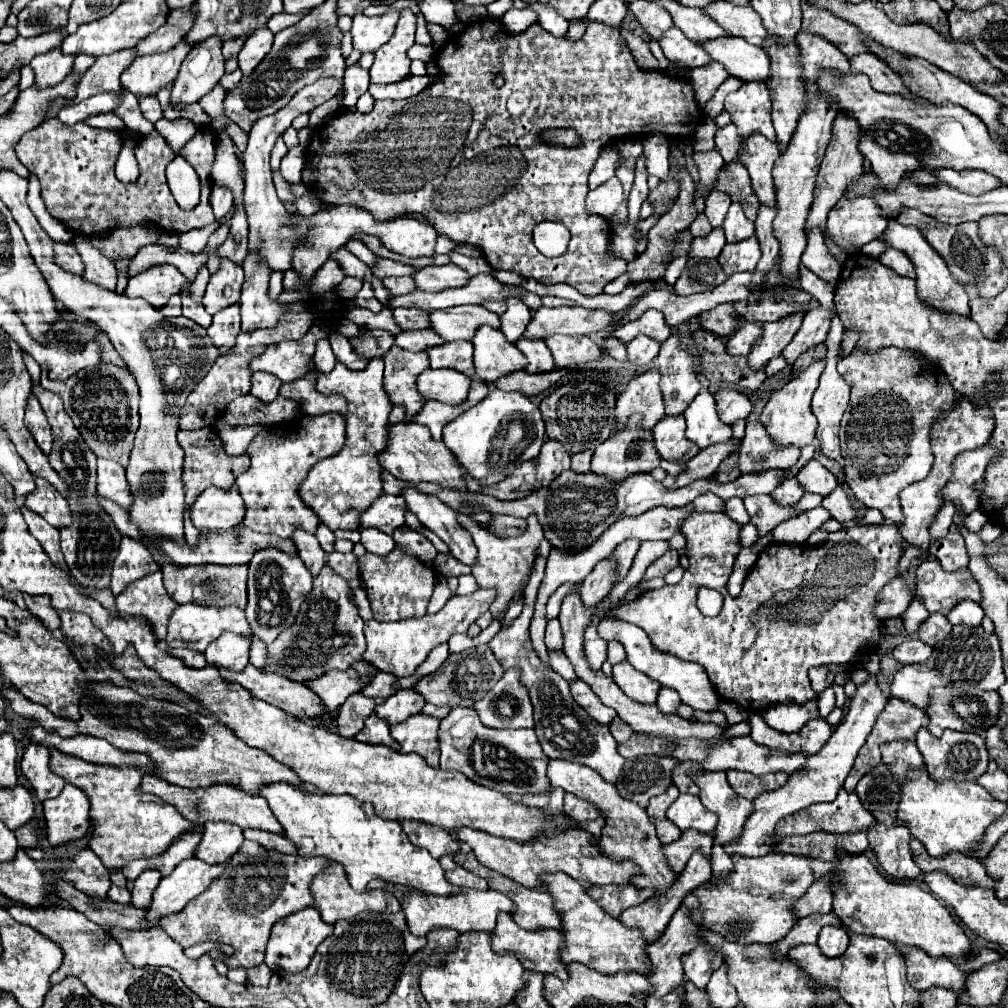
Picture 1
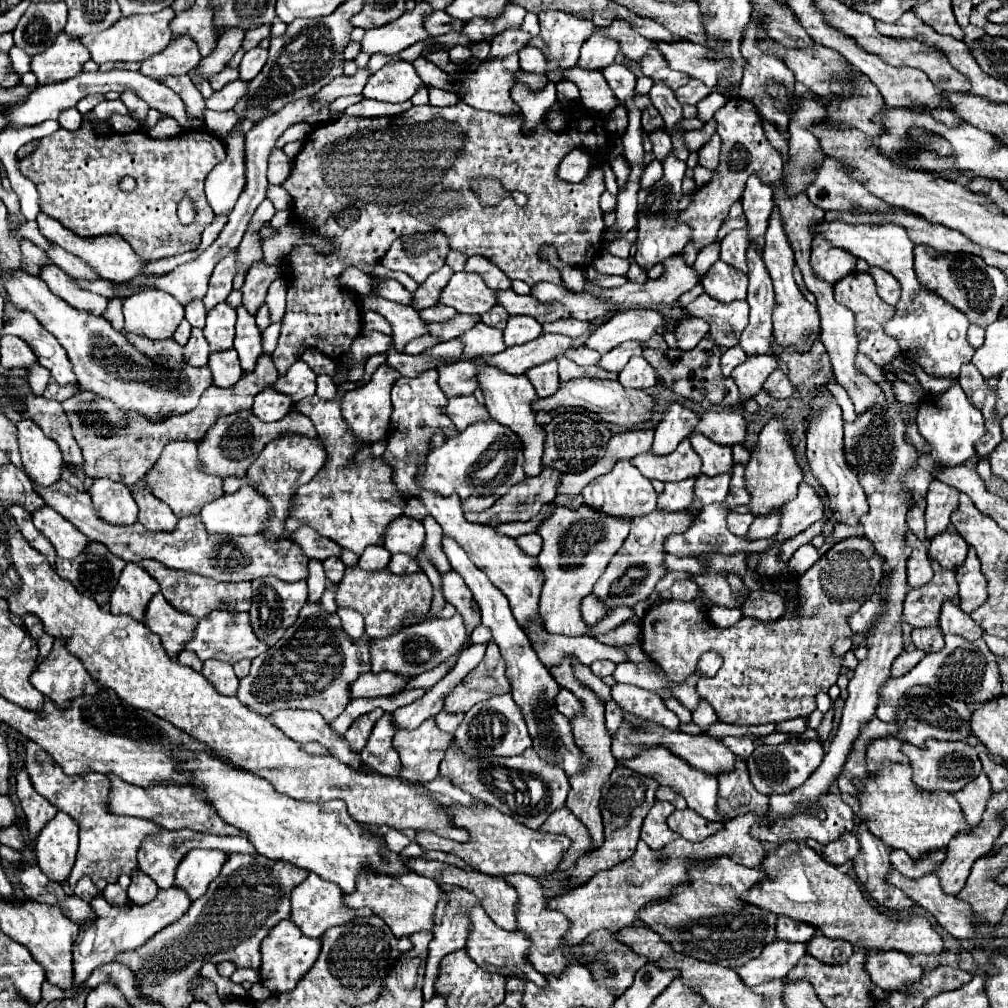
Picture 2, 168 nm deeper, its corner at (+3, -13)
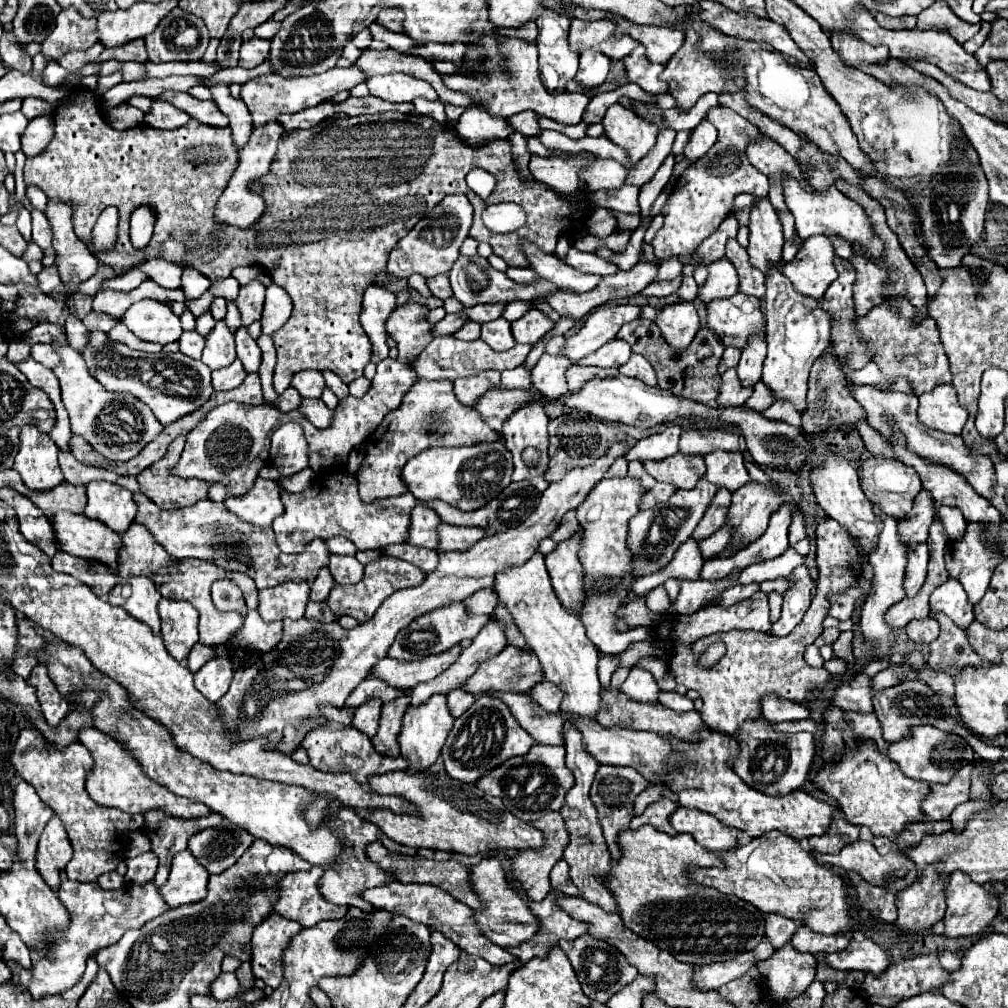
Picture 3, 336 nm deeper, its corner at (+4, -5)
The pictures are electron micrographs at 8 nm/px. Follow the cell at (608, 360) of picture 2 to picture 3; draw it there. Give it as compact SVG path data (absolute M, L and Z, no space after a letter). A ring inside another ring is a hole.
M611 339L609 343L605 343L603 347L599 347L595 353L583 357L583 359L577 361L577 363L581 363L581 365L597 365L597 367L619 367L619 365L623 365L629 357L631 357L631 345L627 345L627 341L623 341L623 339Z

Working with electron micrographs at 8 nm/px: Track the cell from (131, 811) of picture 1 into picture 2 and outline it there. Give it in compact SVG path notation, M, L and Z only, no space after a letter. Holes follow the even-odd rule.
M28 741L26 747L26 771L30 775L32 787L52 801L52 805L58 811L64 811L78 823L78 837L80 847L76 855L76 863L72 867L72 873L68 875L68 885L74 889L76 883L86 875L92 879L92 883L104 891L108 883L116 883L116 879L126 873L130 875L138 863L136 863L136 851L142 843L142 839L150 833L158 833L160 827L156 827L148 819L136 819L136 817L118 817L108 813L106 809L106 797L110 789L110 781L102 773L86 773L86 775L66 775L60 765L52 761L52 757L34 741Z

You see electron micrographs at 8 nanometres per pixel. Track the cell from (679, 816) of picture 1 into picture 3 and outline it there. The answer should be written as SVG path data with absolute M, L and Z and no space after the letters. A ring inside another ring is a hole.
M677 807L669 821L677 833L693 835L693 839L709 851L723 851L737 845L737 829L725 827L715 817L699 809Z

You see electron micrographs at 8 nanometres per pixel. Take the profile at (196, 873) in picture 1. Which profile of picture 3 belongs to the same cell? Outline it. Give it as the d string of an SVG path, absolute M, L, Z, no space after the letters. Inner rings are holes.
M61 871L61 887L59 887L59 899L71 913L71 925L67 931L57 933L53 931L47 941L49 947L39 953L31 953L33 969L19 969L19 965L13 961L7 963L7 967L13 973L11 983L15 987L21 987L31 993L33 999L41 999L47 995L57 995L67 989L71 989L85 971L85 961L95 955L99 949L113 945L121 939L121 935L129 929L141 929L147 921L155 919L157 915L165 913L169 905L163 901L159 887L151 881L143 887L125 883L119 889L105 891L97 883L79 883L69 881L65 871Z

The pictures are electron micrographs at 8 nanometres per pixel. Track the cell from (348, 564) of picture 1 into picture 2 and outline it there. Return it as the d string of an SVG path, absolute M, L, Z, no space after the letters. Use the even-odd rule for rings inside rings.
M332 585L330 589L326 589L324 591L324 595L322 595L322 599L320 599L320 605L322 605L322 609L326 611L326 613L336 613L336 601L334 601L334 593L336 593L336 589L338 589L338 585Z

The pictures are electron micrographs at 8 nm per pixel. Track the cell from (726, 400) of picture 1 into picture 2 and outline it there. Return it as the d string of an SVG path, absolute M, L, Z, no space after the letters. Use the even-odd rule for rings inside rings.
M706 411L692 433L702 433L718 445L738 445L746 437L744 417L736 411Z

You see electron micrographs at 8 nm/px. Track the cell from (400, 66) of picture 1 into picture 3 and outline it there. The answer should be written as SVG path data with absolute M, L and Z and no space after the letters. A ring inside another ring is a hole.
M389 73L389 75L377 75L367 79L367 87L371 95L381 97L385 101L413 101L415 97L425 97L435 101L437 93L427 85L427 81L421 81L417 77L411 77L407 73Z

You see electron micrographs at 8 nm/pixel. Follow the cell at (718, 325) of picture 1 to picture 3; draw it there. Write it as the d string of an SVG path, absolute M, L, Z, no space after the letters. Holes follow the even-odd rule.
M675 303L659 311L655 323L661 329L661 335L675 349L687 349L695 333L699 331L699 315L693 303Z

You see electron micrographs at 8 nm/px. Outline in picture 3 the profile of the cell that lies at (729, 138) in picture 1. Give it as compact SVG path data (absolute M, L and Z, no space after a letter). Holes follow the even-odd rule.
M703 119L691 133L691 139L683 151L683 155L691 161L697 161L699 157L703 157L711 147L713 143L717 141L717 129L707 121Z

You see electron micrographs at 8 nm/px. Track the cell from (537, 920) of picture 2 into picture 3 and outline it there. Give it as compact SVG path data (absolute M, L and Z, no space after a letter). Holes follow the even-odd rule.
M489 857L489 859L483 859L479 865L473 865L471 883L473 883L473 889L479 893L479 897L485 903L481 911L475 911L477 925L495 945L517 947L525 941L531 941L539 933L539 919L531 913L525 895L517 889L513 881L507 879L499 859Z

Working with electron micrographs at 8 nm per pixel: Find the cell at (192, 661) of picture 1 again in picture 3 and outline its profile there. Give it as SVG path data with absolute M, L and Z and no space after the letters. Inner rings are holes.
M197 643L193 649L191 649L191 653L189 653L189 657L187 657L187 667L195 673L195 671L199 671L211 657L215 657L215 653L213 653L213 649L211 647L207 647L207 645L201 645L201 643Z

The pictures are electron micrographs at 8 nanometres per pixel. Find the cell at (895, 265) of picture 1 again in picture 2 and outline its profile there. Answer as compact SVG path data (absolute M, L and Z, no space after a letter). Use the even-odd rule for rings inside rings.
M870 267L868 273L872 275L872 279L876 283L876 291L880 293L880 299L886 301L888 305L896 305L896 301L900 299L900 285L898 285L898 281L892 275L888 275L882 269L878 269L878 267Z

